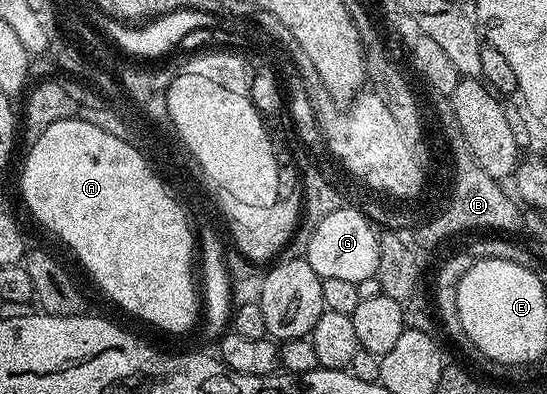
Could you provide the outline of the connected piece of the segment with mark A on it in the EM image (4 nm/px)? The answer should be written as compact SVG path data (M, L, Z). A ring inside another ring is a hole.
M61 119L50 124L42 133L41 138L29 146L27 163L23 166L23 202L31 209L31 214L47 230L52 230L73 253L79 257L79 262L91 273L91 278L120 306L128 310L135 318L156 326L159 330L168 330L171 334L183 334L191 325L196 325L201 314L201 294L197 289L197 238L193 226L183 221L181 208L176 208L173 199L167 198L163 185L157 176L149 173L148 166L143 166L141 156L129 144L121 143L117 136L101 132L101 128L86 126L81 120Z

